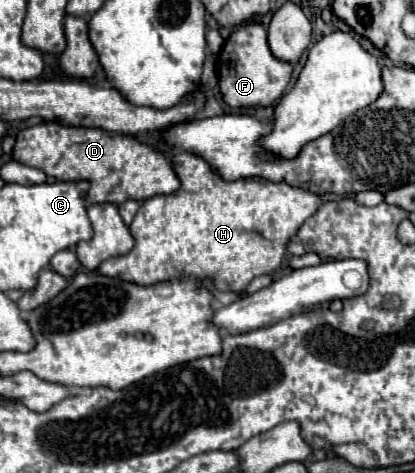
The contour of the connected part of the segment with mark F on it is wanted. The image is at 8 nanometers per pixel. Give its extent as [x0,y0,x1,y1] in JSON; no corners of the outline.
[215,23,293,109]

